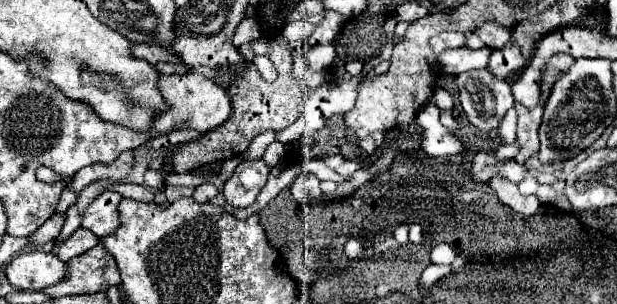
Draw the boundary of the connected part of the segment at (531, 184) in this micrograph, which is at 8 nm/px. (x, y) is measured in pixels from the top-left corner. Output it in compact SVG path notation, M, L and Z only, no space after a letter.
M525 168L525 176L524 179L518 184L520 192L523 195L532 195L537 191L537 186L539 183L536 179L534 179L528 172L529 170Z

